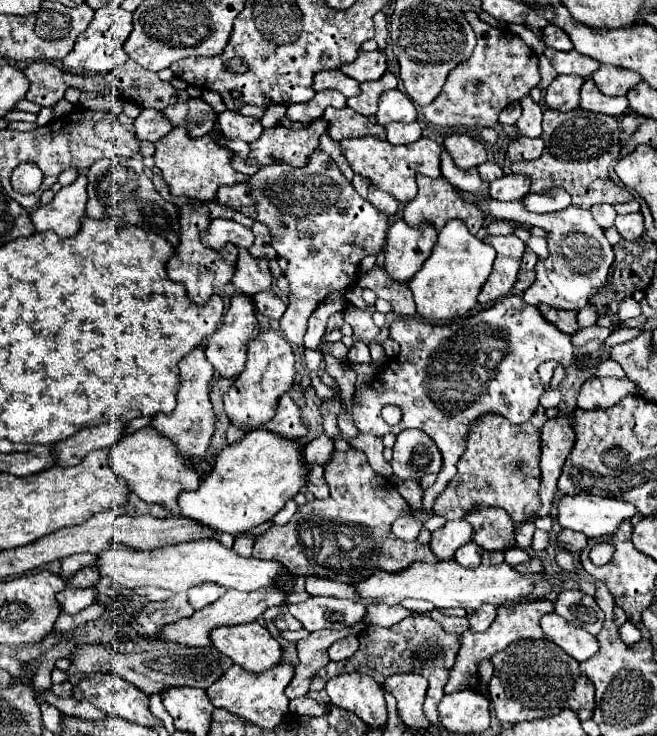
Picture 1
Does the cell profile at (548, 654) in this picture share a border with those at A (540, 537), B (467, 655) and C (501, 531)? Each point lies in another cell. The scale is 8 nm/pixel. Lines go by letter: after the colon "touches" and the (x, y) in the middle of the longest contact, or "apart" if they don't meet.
A: apart
B: touches (513, 641)
C: apart

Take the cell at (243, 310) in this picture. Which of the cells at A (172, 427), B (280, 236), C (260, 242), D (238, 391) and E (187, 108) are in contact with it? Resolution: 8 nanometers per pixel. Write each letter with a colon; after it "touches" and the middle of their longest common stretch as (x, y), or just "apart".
A: touches (209, 361)
B: apart
C: apart
D: touches (247, 353)
E: apart

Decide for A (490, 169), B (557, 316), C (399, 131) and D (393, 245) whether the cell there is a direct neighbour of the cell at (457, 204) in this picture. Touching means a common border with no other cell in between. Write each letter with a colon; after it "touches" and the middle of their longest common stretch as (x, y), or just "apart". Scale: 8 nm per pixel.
A: apart
B: apart
C: apart
D: touches (420, 226)

